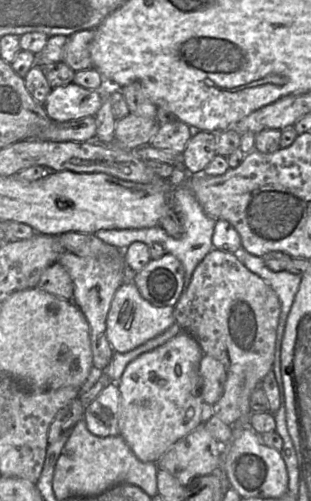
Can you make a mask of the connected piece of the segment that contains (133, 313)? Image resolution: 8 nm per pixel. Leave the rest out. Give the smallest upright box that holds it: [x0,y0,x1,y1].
[106,275,175,353]

